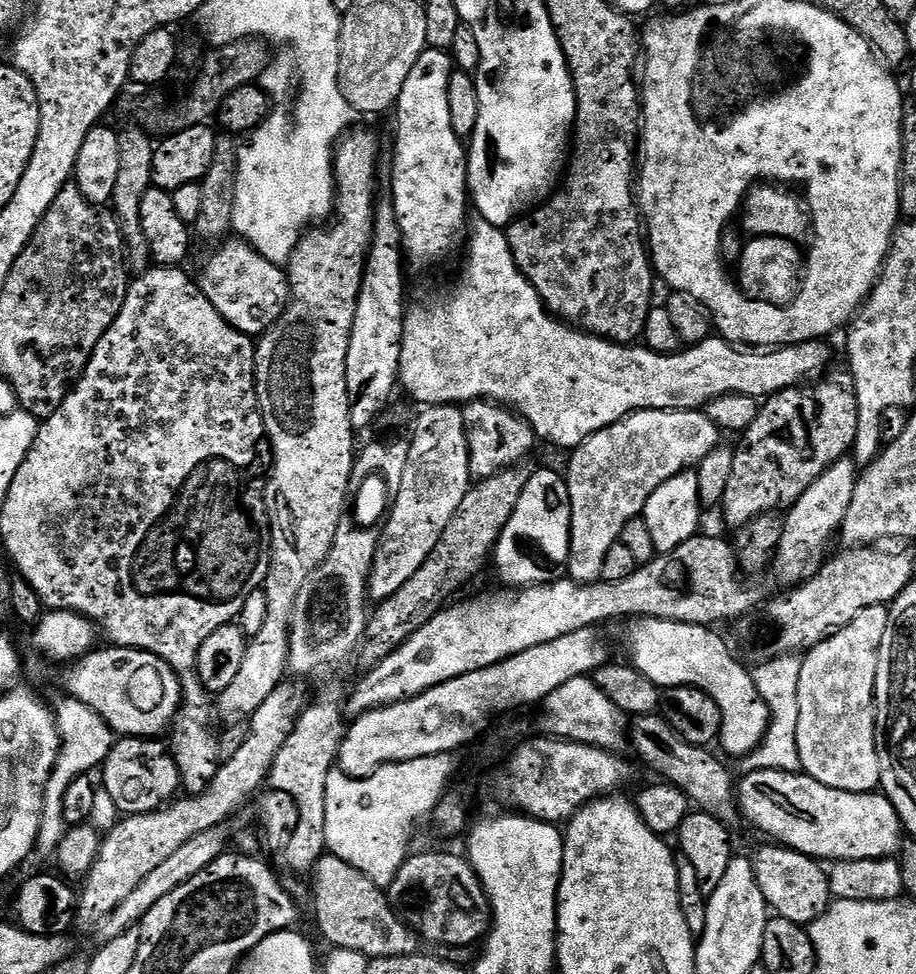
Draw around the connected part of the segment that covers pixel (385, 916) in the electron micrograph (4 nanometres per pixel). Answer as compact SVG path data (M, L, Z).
M331 854L320 857L312 879L312 900L316 903L316 918L321 932L331 947L361 952L367 958L415 956L421 951L420 940L410 929L402 927L394 905L366 874Z

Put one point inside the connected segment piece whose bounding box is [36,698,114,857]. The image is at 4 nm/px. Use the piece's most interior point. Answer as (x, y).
(86, 739)

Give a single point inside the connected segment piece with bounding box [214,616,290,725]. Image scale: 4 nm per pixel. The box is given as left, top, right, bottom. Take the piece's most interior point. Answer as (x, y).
(266, 662)

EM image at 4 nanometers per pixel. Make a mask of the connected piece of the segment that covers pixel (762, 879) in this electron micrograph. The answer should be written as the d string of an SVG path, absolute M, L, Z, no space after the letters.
M775 842L765 845L765 848L757 850L756 856L751 857L754 878L758 882L758 890L762 890L762 898L775 915L798 925L811 924L828 909L829 873L812 857L793 848L785 848Z

